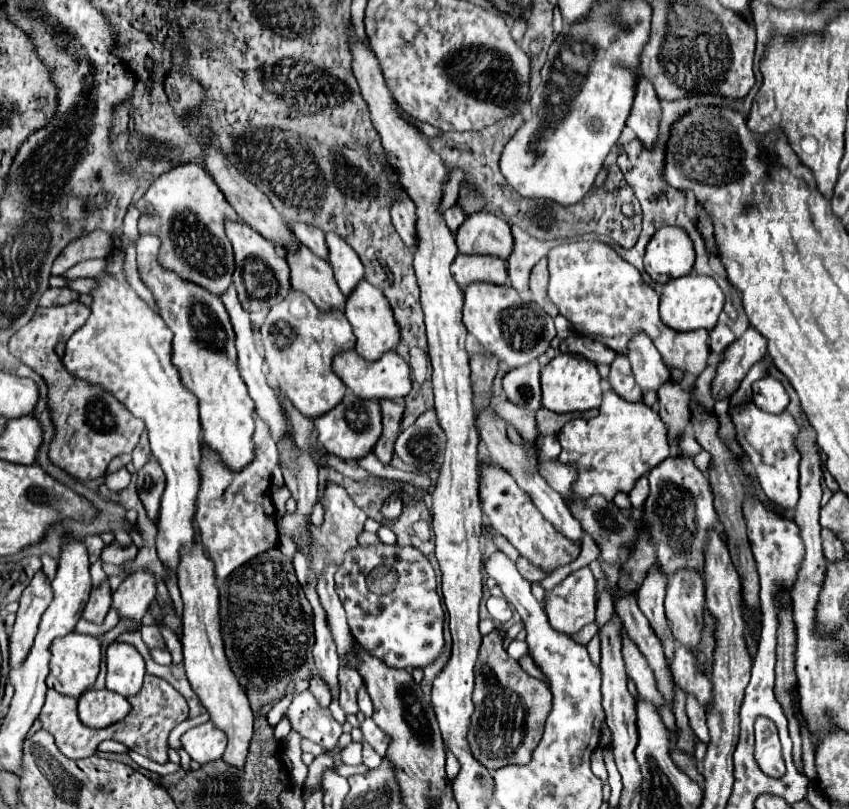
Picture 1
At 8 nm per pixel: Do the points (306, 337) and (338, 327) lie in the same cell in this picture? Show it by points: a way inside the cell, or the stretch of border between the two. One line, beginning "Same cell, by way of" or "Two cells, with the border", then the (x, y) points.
Same cell, by way of (312, 329), (335, 324)

